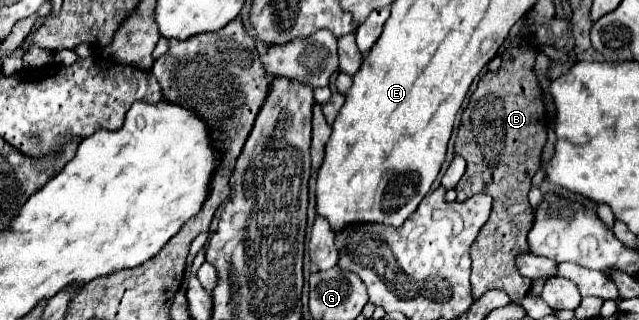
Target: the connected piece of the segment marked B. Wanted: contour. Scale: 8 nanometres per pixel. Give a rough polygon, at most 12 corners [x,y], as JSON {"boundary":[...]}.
{"boundary":[[536,48],[502,52],[462,112],[458,202],[494,198],[472,294],[532,286],[530,182],[546,144]]}

